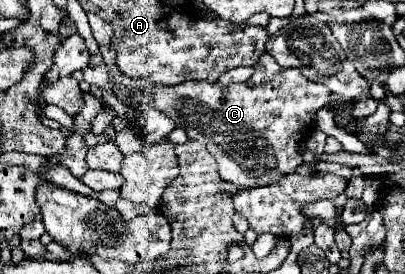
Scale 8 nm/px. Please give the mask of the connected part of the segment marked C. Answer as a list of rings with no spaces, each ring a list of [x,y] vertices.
[[[263,53],[259,63],[255,65],[253,75],[245,83],[219,87],[217,83],[211,85],[207,81],[189,81],[175,87],[157,87],[159,95],[149,109],[165,113],[175,121],[177,127],[185,129],[187,137],[203,143],[215,157],[221,179],[237,187],[259,187],[275,181],[275,173],[293,173],[297,161],[287,155],[289,145],[293,145],[293,141],[297,139],[305,139],[311,133],[309,127],[313,127],[313,113],[331,103],[331,91],[325,85],[305,79],[299,69],[281,67],[269,53]]]

